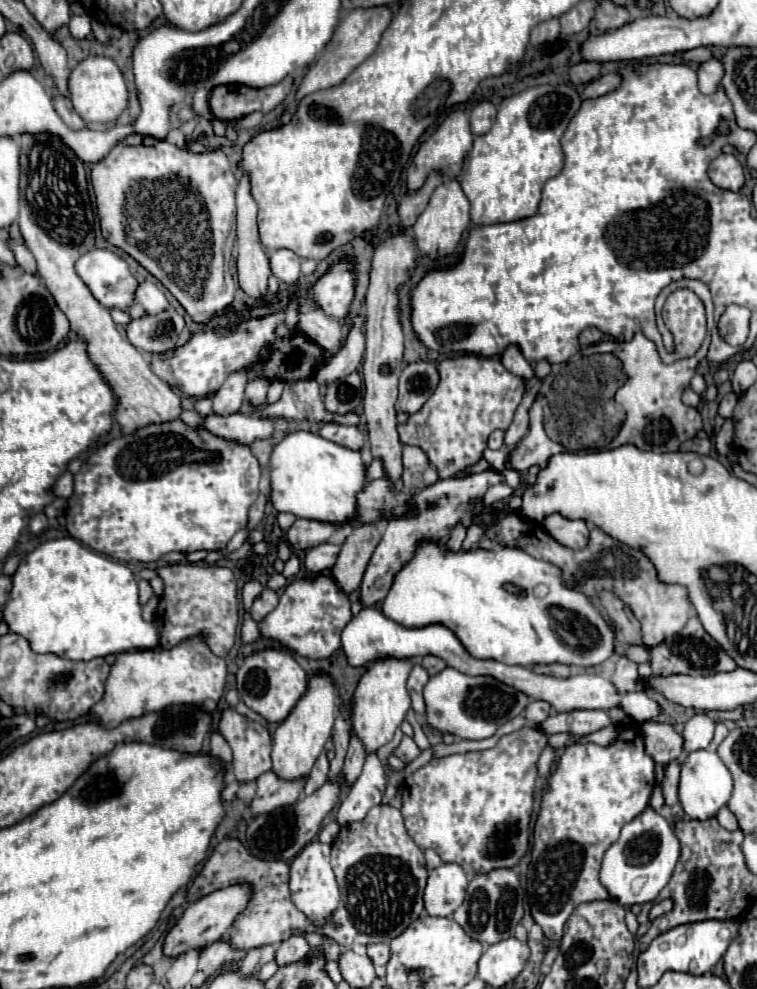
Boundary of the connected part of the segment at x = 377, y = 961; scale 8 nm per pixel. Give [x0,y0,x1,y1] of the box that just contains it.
[368,944,390,966]

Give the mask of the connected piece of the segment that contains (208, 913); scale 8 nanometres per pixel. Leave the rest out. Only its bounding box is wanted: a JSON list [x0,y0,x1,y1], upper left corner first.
[164,884,250,956]

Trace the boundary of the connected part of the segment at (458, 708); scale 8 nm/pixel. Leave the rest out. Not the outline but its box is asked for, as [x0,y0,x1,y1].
[424,668,528,740]

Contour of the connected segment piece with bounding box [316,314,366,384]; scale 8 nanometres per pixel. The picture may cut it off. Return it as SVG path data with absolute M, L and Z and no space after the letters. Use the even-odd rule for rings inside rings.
M358 314L358 316L352 318L350 332L348 332L346 340L342 342L338 354L330 360L328 366L324 366L316 374L320 384L328 384L328 382L334 382L338 378L344 378L344 376L348 376L350 372L354 372L358 368L358 364L364 358L364 350L366 350L364 324L366 324L366 316L364 314Z

